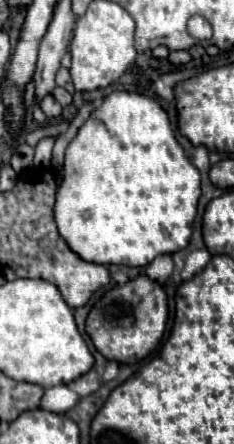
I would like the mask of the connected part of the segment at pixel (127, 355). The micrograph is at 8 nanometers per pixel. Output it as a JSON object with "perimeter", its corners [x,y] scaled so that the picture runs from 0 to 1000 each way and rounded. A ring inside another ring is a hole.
{"perimeter":[[[594,622],[526,644],[474,649],[449,671],[406,680],[363,721],[363,748],[457,811],[509,820],[577,820],[585,811],[620,811],[637,793],[679,775],[714,734],[714,716],[722,689],[697,649],[628,622]]]}

